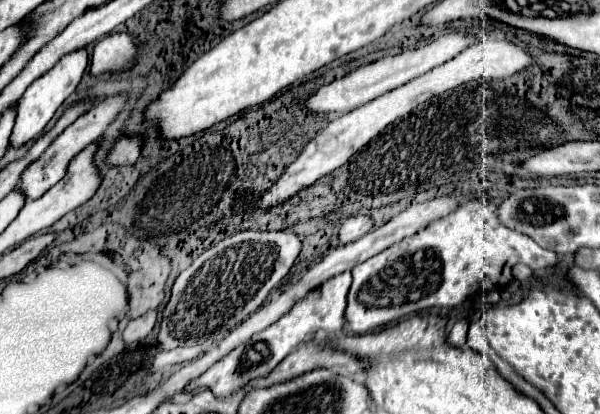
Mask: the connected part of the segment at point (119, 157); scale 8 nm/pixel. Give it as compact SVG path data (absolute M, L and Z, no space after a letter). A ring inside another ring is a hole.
M126 137L114 143L112 151L108 153L106 161L110 163L110 167L124 167L124 165L134 165L140 157L140 149L142 149L142 141L140 137Z

